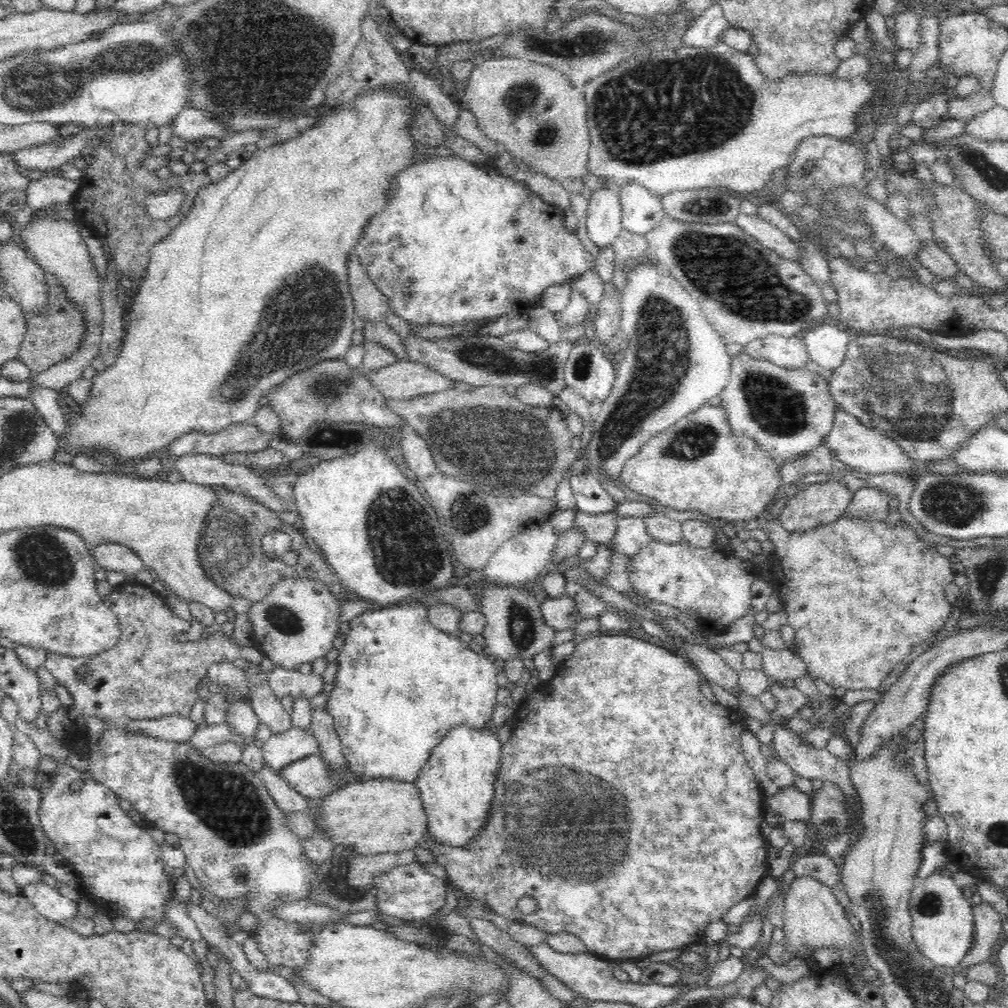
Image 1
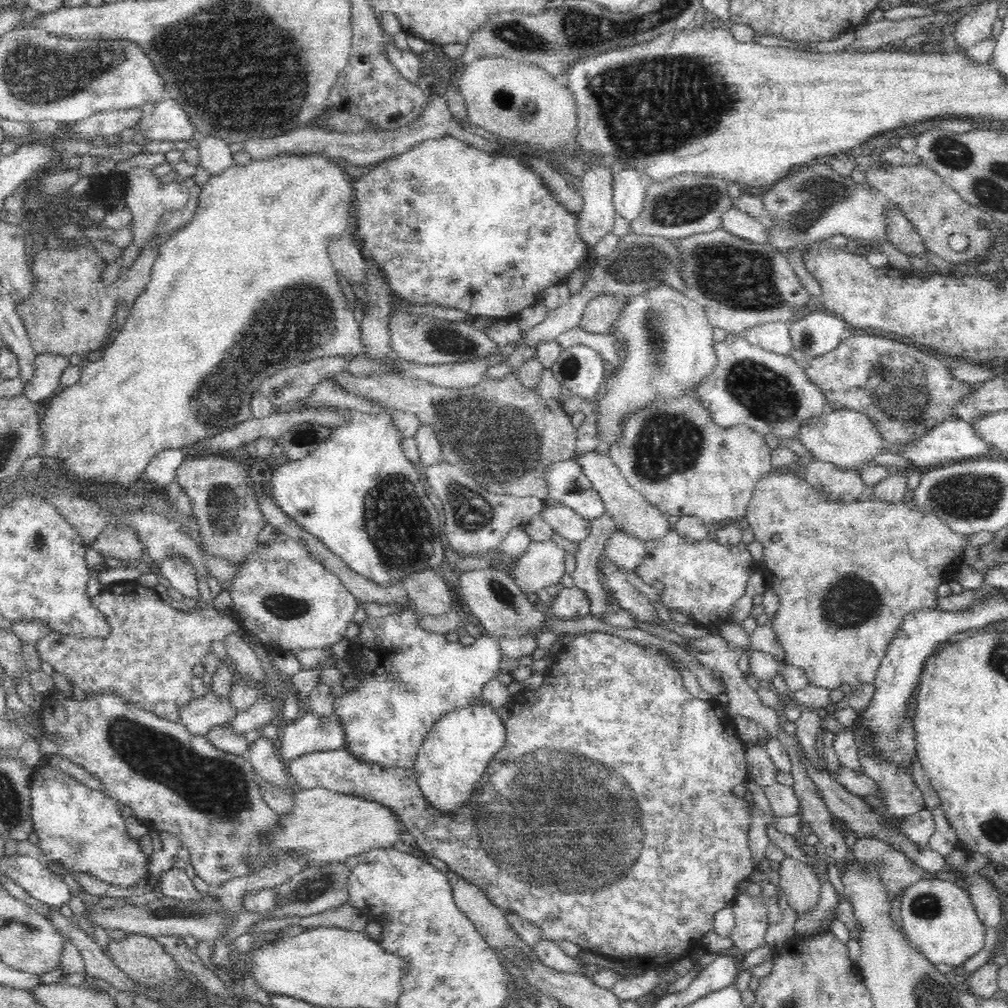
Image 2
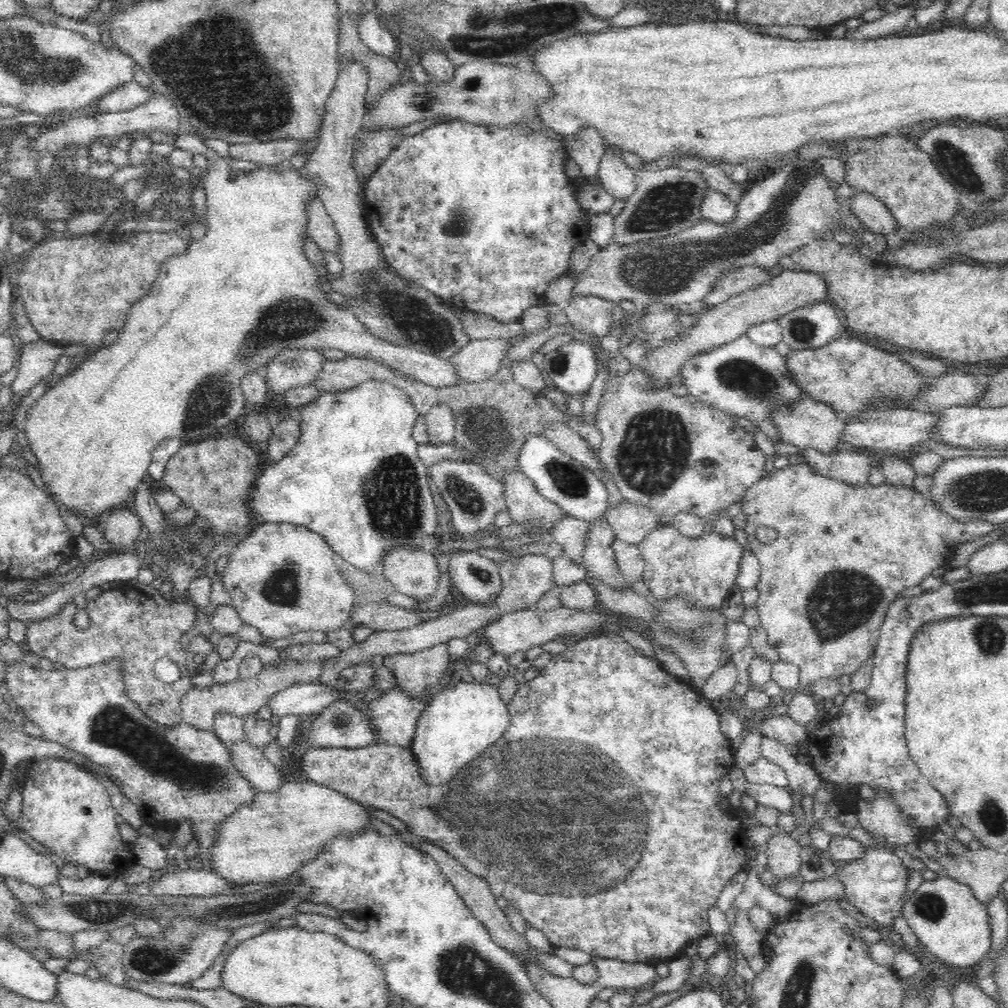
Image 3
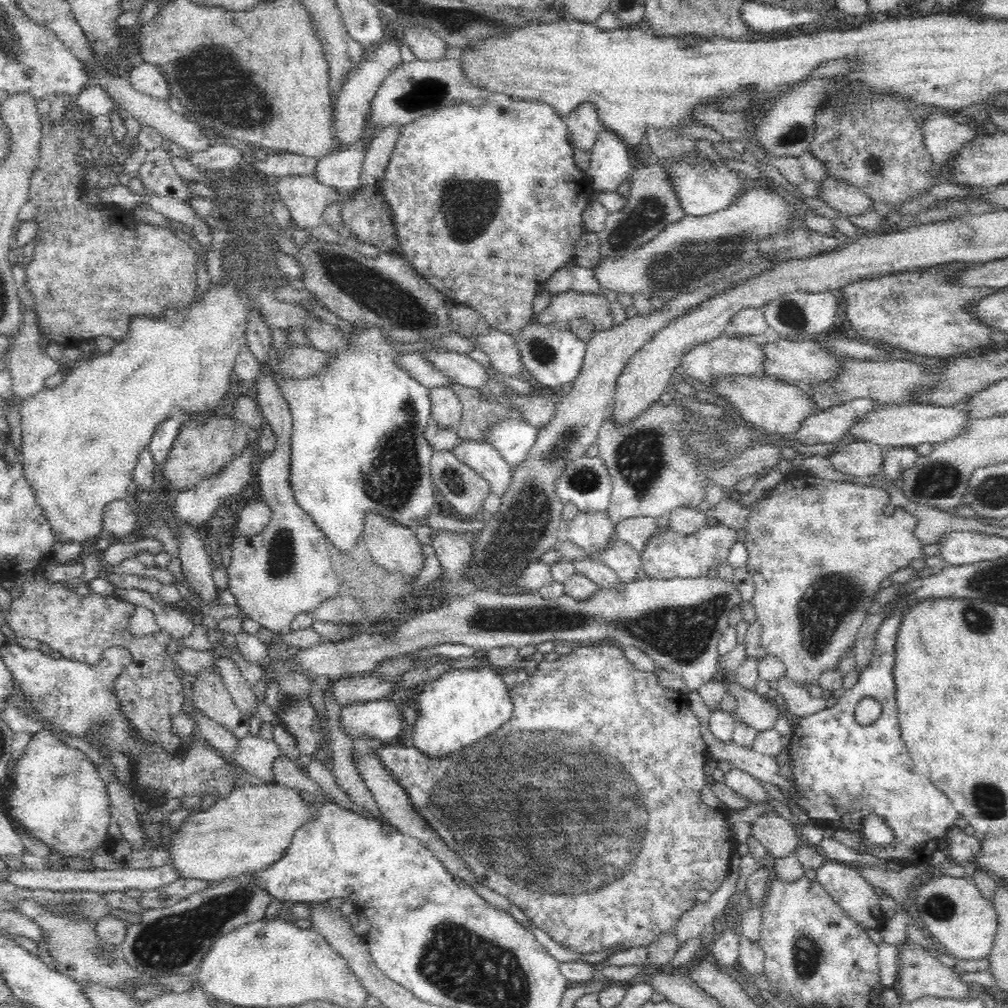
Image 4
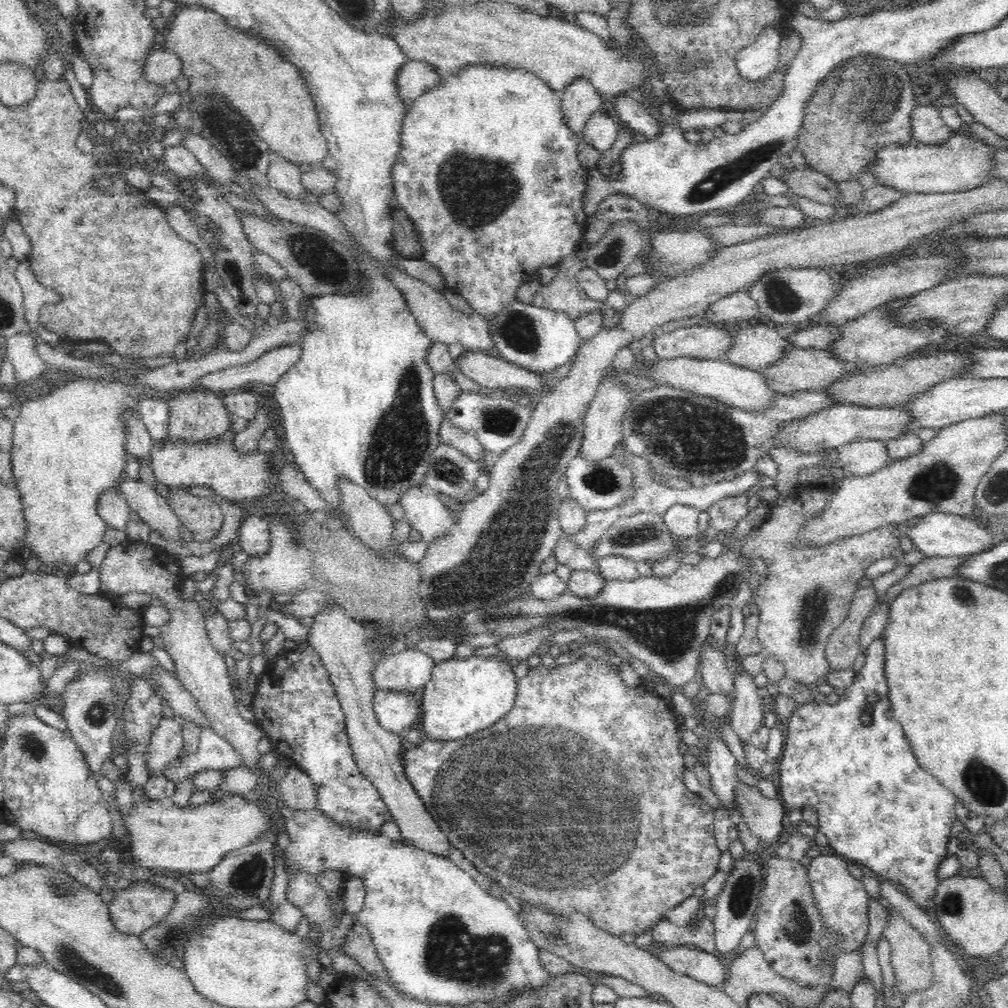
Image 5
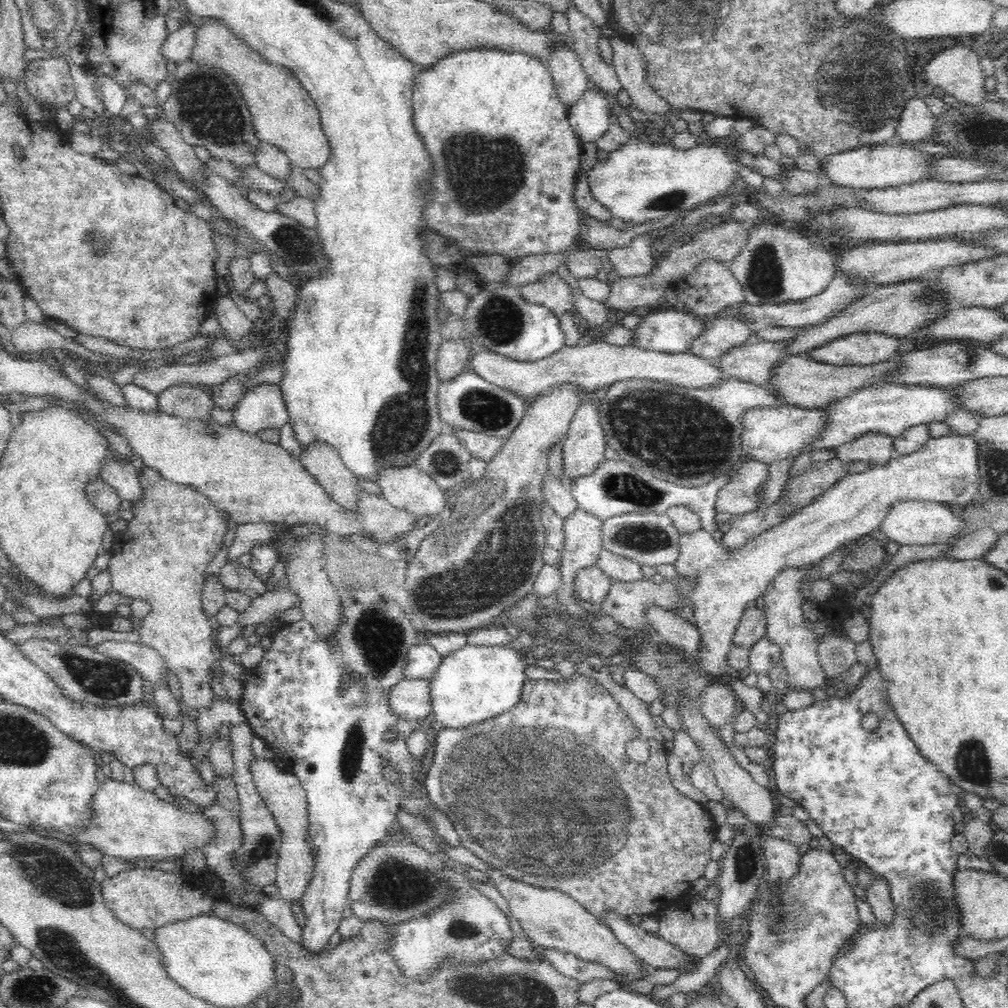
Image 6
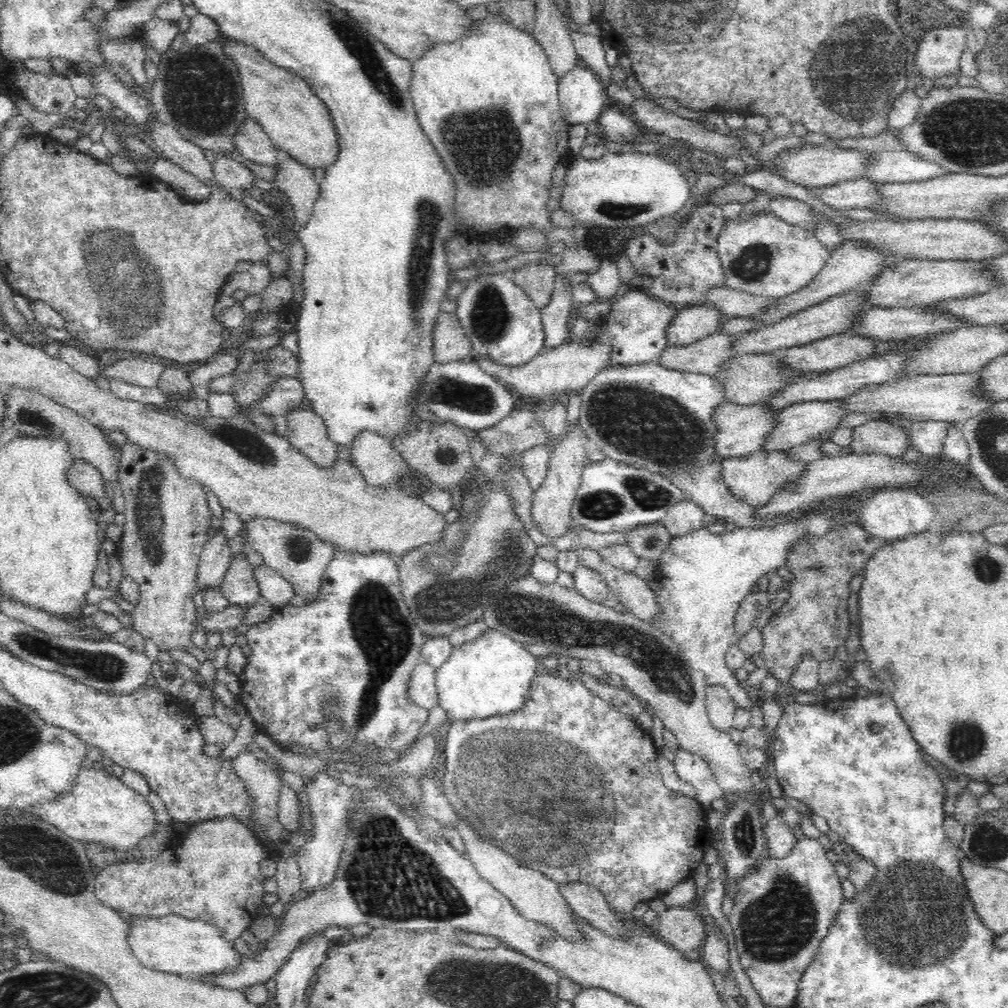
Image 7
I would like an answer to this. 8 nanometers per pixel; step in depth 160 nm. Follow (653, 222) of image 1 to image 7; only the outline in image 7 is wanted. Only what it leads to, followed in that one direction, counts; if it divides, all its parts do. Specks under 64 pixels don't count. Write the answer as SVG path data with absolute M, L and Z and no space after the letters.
M582 62L558 79L558 92L561 113L572 126L596 124L600 114L611 104L605 86Z

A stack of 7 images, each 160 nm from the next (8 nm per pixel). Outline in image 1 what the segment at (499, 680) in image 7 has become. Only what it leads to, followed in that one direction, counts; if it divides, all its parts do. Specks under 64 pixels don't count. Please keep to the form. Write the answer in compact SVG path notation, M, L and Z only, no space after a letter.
M458 726L450 730L442 742L432 748L430 760L420 770L417 788L427 815L427 833L421 844L428 849L433 845L468 847L488 824L496 795L498 766L502 743L489 728L474 730Z

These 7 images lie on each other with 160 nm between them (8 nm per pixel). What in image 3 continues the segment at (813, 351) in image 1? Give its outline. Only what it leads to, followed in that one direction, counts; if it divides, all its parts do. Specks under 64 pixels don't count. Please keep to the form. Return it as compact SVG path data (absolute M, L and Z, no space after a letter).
M827 300L794 310L792 313L780 318L777 322L783 331L782 339L777 349L779 354L785 357L800 350L826 347L845 333L842 324L840 324L840 318L836 314L836 308Z

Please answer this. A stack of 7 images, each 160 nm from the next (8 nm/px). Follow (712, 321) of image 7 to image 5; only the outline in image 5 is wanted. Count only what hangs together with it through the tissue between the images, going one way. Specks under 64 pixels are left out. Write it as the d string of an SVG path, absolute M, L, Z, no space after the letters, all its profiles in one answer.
M752 324L745 328L741 326L733 337L733 346L727 351L726 361L746 369L762 371L778 363L784 355L794 350L791 340L788 340L783 330L773 328L772 325Z

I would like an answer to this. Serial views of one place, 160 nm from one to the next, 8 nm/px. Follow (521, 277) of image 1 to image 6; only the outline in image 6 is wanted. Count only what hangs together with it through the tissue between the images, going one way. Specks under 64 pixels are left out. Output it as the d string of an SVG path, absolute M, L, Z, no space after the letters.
M474 48L452 52L440 58L432 68L426 68L415 77L413 90L413 123L417 133L428 149L429 158L433 162L433 175L427 180L427 201L423 206L423 221L428 229L440 236L455 242L463 256L484 256L500 254L516 259L530 254L556 254L564 252L574 244L580 232L580 210L574 201L576 183L574 178L580 170L580 154L582 142L570 126L568 110L560 101L560 96L553 83L553 76L548 64L542 58L534 58L521 52L504 52L495 48Z

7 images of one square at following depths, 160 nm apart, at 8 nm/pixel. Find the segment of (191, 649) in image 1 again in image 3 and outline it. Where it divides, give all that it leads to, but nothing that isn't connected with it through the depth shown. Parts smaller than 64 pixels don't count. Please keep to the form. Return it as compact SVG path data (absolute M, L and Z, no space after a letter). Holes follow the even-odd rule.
M124 586L116 590L97 591L89 596L87 602L87 614L90 618L87 628L80 629L74 624L78 608L73 602L68 602L58 614L52 614L50 618L38 622L30 622L26 626L26 642L32 652L36 652L42 658L48 658L53 663L60 662L65 668L88 668L94 664L108 662L110 658L121 658L127 695L152 721L172 726L182 722L181 698L194 688L191 674L193 665L188 650L182 646L182 636L194 628L197 609L198 606L194 602L183 599L171 599L169 605L162 606L143 591L133 587ZM162 658L172 660L179 666L181 676L176 682L165 683L156 677L153 666Z

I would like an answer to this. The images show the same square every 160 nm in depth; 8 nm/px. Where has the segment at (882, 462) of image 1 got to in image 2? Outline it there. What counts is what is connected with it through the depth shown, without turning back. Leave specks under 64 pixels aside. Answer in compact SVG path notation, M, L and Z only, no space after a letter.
M828 408L822 416L810 418L802 424L798 439L814 458L832 463L840 470L859 470L887 450L886 442L874 423L866 415L853 410Z

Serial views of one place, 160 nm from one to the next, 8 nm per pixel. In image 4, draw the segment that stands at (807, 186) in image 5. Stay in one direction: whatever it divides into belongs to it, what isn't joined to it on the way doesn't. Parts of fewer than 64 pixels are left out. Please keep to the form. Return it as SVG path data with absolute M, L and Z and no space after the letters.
M826 176L821 184L820 200L827 202L843 216L862 216L873 209L872 199L852 183Z

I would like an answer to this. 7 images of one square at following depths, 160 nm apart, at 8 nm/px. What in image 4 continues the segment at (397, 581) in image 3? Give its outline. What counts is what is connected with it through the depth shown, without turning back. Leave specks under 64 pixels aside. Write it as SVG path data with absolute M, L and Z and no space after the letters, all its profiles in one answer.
M368 514L364 520L361 541L364 542L368 555L388 572L401 572L416 577L424 568L424 556L422 555L422 543L418 541L415 534L416 532L412 528L390 522L379 514Z

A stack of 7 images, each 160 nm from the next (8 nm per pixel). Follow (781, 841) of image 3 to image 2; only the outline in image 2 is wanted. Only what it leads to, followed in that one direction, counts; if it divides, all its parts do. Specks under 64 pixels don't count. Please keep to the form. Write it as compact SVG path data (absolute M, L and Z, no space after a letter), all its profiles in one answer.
M786 857L780 863L778 888L798 916L810 913L820 900L820 881L805 862Z

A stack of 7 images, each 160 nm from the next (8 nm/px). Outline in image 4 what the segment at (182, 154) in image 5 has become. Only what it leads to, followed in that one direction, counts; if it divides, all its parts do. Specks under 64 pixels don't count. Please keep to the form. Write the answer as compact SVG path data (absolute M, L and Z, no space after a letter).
M214 143L202 152L188 152L188 160L200 171L228 169L238 171L242 158L242 150L223 143Z

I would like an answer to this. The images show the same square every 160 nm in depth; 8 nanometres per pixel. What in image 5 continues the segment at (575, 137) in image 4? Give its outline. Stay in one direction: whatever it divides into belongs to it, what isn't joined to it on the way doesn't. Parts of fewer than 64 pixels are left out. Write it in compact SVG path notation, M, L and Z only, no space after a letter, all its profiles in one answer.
M578 76L562 90L561 111L565 123L579 136L586 128L588 118L603 109L603 101L588 78Z

